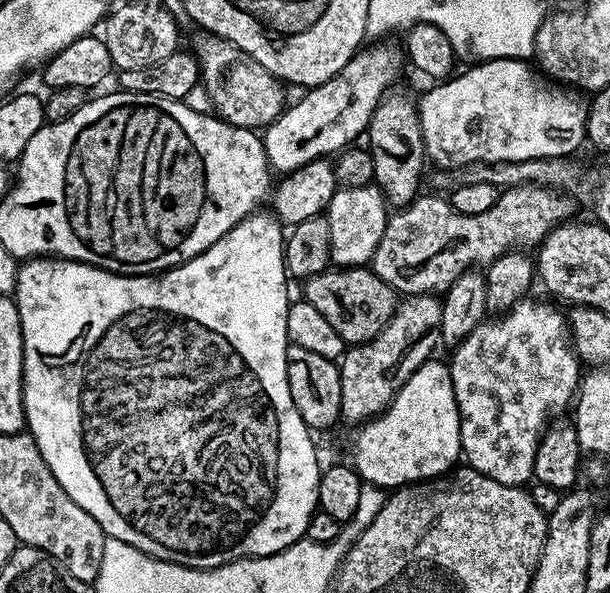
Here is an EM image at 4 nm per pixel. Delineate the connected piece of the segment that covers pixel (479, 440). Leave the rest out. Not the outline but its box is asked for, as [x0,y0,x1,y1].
[450,301,582,487]

